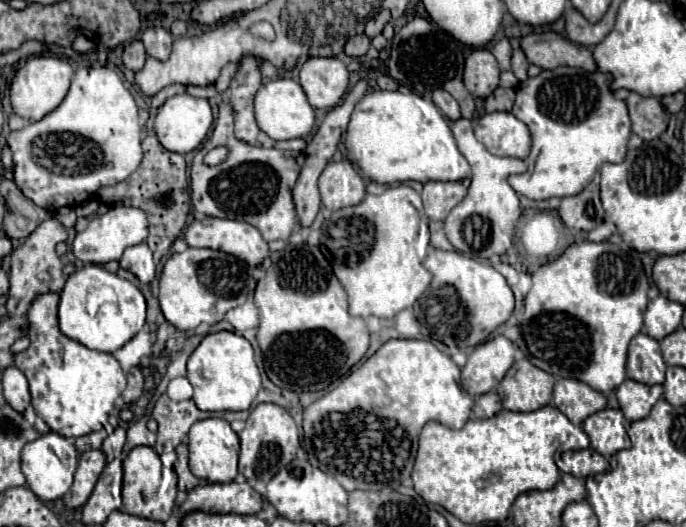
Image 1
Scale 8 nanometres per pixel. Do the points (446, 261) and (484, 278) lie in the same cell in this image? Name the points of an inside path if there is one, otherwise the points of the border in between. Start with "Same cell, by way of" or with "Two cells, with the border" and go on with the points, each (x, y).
Same cell, by way of (479, 269)

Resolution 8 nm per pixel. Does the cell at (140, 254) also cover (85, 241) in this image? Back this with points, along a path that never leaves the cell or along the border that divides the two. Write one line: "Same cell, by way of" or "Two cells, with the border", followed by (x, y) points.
Two cells, with the border (119, 261), (126, 248), (129, 248), (130, 246), (136, 246), (136, 244), (141, 244), (142, 242), (146, 241)

